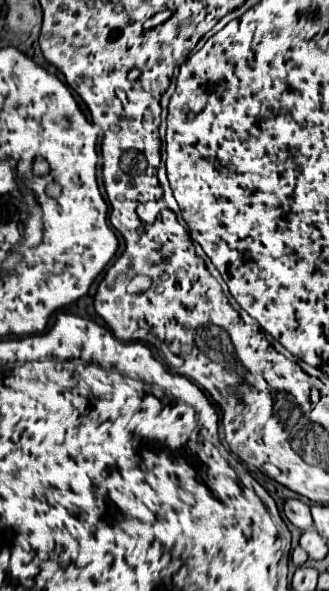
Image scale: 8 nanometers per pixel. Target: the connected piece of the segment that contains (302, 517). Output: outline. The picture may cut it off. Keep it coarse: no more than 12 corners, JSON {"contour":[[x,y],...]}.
{"contour":[[287,499],[283,513],[299,529],[313,527],[309,505]]}

